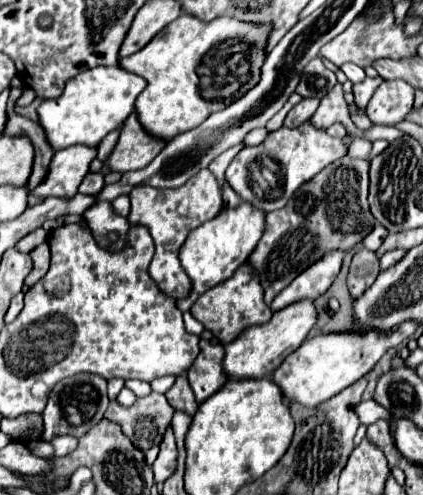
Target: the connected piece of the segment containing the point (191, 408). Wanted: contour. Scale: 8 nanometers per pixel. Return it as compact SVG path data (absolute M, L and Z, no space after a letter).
M179 376L177 382L173 384L173 388L169 392L165 392L169 404L175 408L175 410L183 410L187 412L189 416L193 416L197 412L197 402L195 402L195 396L193 396L193 390L189 388L189 382L185 376Z

